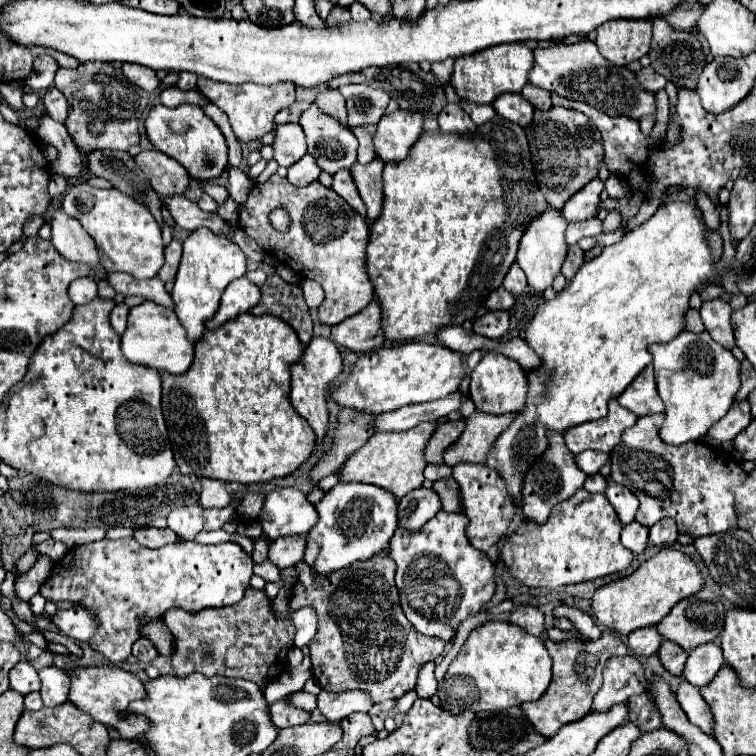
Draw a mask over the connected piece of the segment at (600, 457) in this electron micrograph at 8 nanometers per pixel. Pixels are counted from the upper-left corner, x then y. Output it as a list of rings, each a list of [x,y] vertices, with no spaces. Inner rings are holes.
[[[585,450],[581,454],[575,456],[577,466],[585,472],[585,474],[597,474],[599,468],[607,462],[609,454],[607,452],[595,452],[595,450]]]

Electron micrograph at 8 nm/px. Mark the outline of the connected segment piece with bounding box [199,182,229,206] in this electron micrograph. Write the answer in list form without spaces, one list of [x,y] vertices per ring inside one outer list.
[[[199,182],[199,188],[201,188],[201,192],[209,194],[217,202],[217,206],[223,206],[227,202],[227,198],[229,198],[227,190],[223,186],[215,184],[215,182]]]

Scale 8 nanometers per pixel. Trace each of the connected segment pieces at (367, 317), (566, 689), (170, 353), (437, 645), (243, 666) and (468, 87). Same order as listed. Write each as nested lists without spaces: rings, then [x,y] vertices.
[[[371,302],[363,312],[333,326],[331,340],[347,350],[357,352],[357,354],[375,350],[385,342],[383,332],[379,328],[379,320],[381,320],[379,304]]]
[[[603,632],[601,638],[593,642],[545,642],[549,656],[553,658],[553,680],[547,692],[537,702],[527,702],[521,706],[527,720],[533,724],[535,732],[551,738],[561,726],[581,720],[591,710],[591,700],[601,688],[601,670],[611,656],[625,656],[629,650],[613,632]]]
[[[143,302],[129,310],[127,330],[121,336],[121,352],[129,362],[167,370],[171,374],[183,374],[193,362],[193,344],[187,340],[183,324],[179,324],[179,318],[173,310],[155,302]]]
[[[373,556],[363,562],[355,562],[339,572],[333,572],[325,580],[315,580],[317,588],[305,588],[295,584],[291,590],[291,610],[313,606],[317,610],[319,628],[315,638],[309,642],[313,678],[323,690],[329,692],[347,692],[363,690],[375,702],[385,702],[401,698],[405,692],[413,690],[415,680],[423,664],[433,662],[445,648],[443,640],[435,640],[415,632],[415,628],[405,618],[399,606],[399,592],[395,586],[395,562],[389,556]]]
[[[247,588],[243,600],[233,608],[207,608],[197,612],[197,616],[187,616],[179,610],[167,612],[163,622],[175,636],[175,650],[171,656],[175,676],[183,678],[191,672],[199,672],[203,676],[253,680],[265,688],[289,668],[287,652],[293,648],[295,626],[271,612],[271,600],[263,590]]]
[[[521,43],[495,44],[495,48],[475,52],[475,56],[459,56],[459,60],[455,60],[449,84],[465,102],[493,104],[495,98],[505,92],[521,92],[521,88],[527,84],[531,64],[533,50],[529,50],[527,46]]]

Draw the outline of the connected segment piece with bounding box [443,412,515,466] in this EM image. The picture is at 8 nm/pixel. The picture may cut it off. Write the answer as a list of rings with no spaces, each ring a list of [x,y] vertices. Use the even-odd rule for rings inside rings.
[[[473,412],[465,420],[463,434],[443,452],[443,462],[447,466],[455,466],[459,462],[473,462],[479,464],[485,460],[495,436],[503,432],[515,414],[511,416],[479,416]]]

